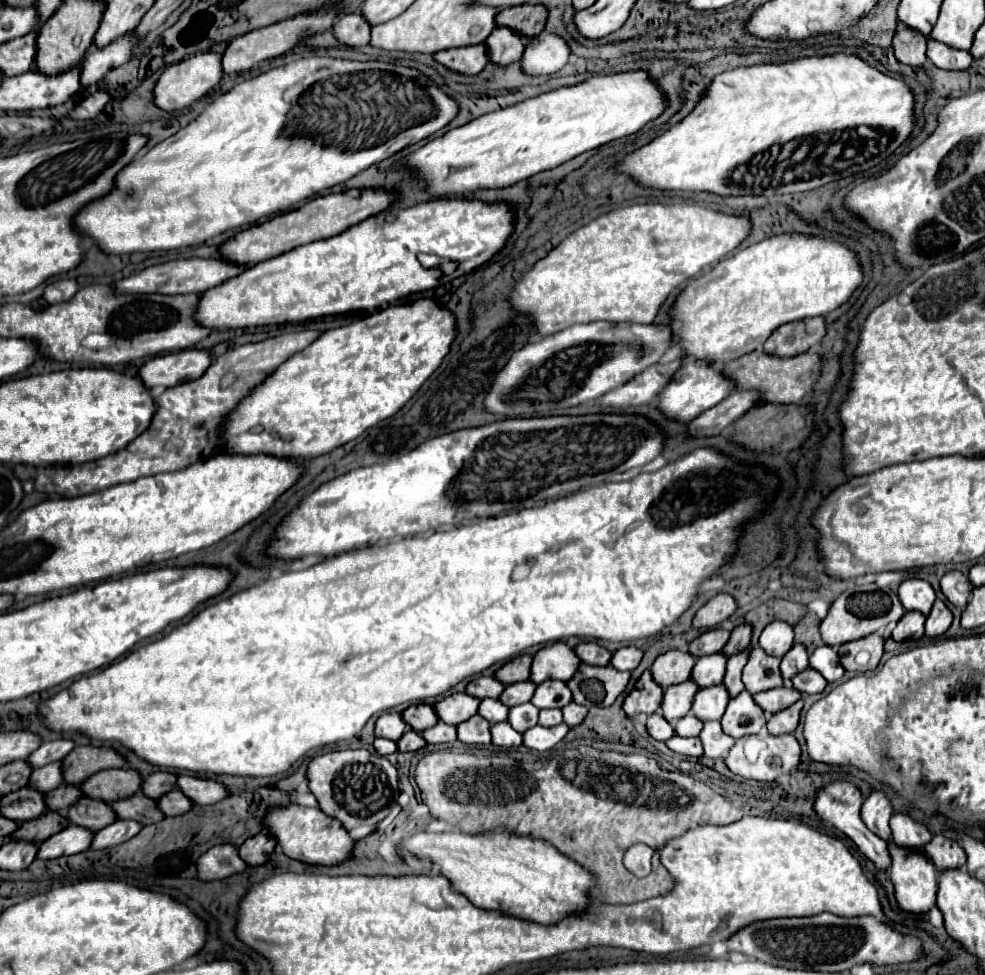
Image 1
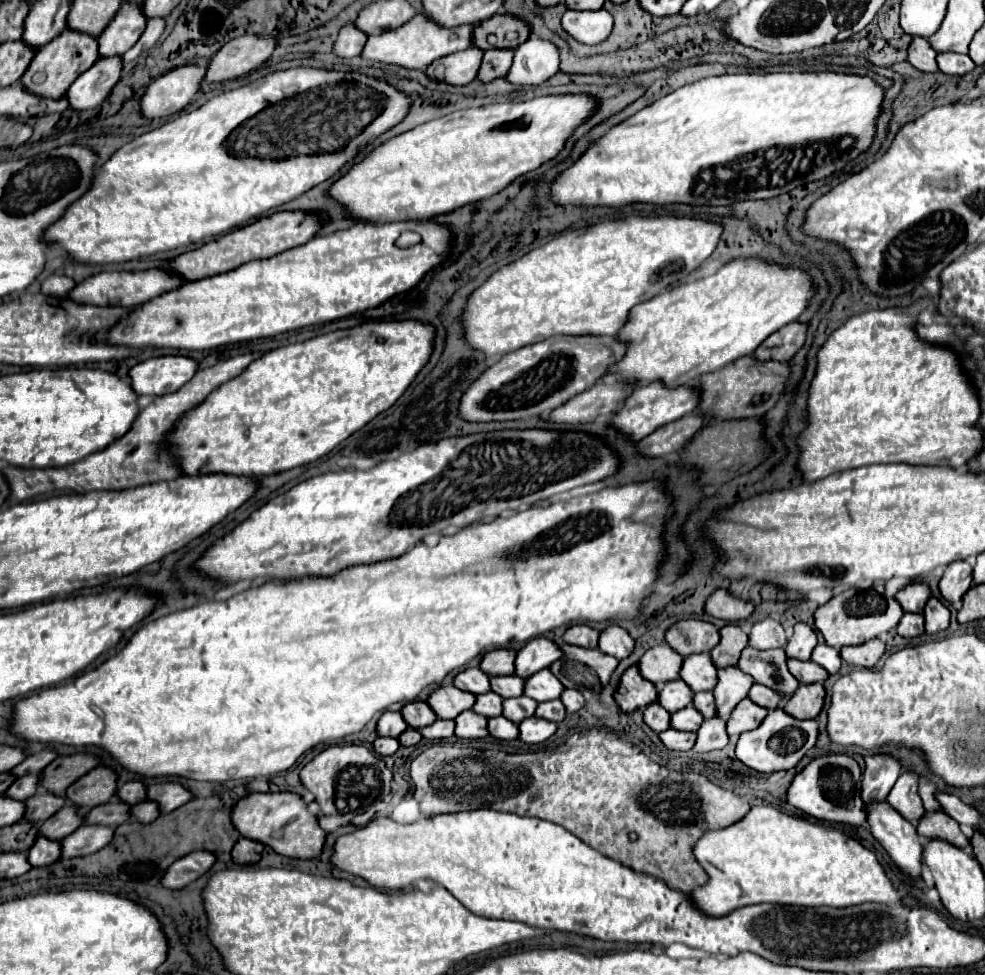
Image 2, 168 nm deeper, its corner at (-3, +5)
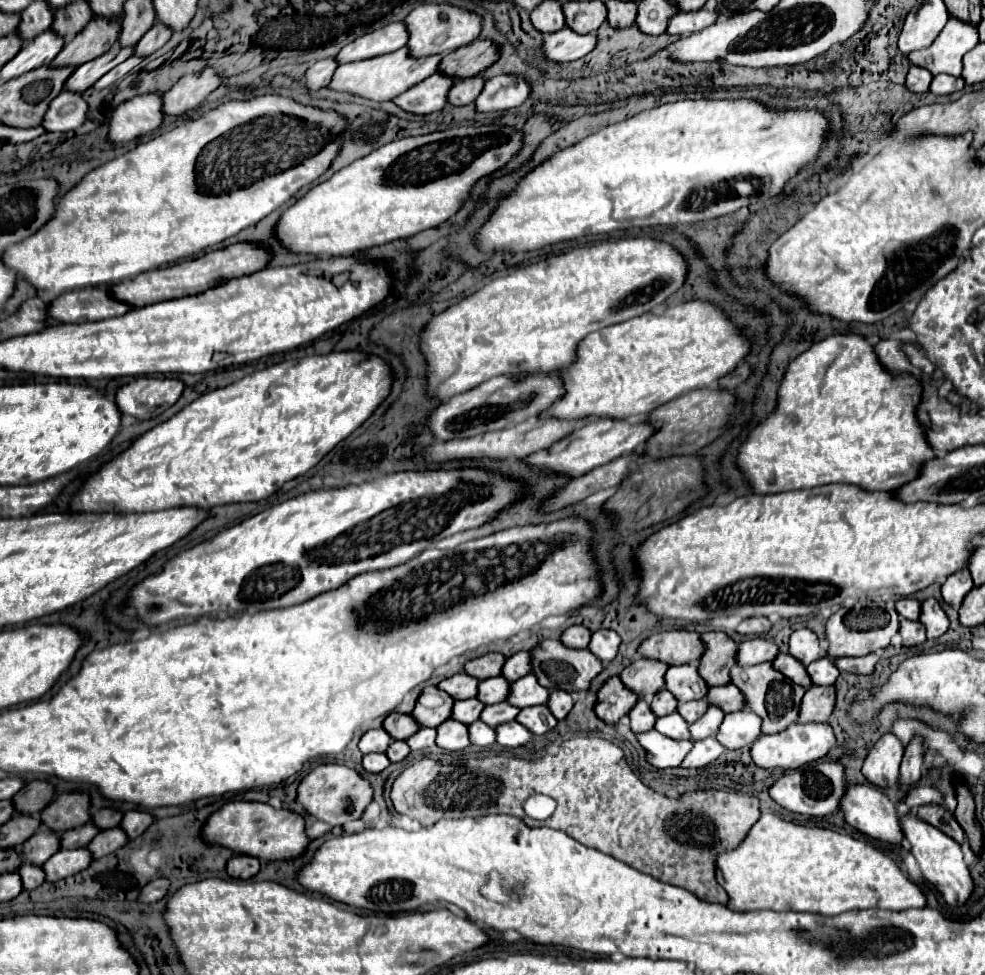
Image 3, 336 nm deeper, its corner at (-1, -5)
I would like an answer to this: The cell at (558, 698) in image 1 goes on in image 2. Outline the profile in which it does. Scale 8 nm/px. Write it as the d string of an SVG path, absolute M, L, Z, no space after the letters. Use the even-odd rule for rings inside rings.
M539 670L535 672L535 676L525 680L525 690L523 694L537 700L537 702L547 702L547 700L555 700L559 698L563 692L563 684L547 670Z

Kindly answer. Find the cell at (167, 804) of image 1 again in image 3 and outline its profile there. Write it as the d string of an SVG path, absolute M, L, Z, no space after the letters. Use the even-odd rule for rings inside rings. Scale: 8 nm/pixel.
M121 826L107 828L107 830L101 830L97 834L97 838L93 838L89 852L93 854L93 858L101 858L101 856L107 856L107 854L123 848L127 842L129 842L129 836L125 834L125 830Z

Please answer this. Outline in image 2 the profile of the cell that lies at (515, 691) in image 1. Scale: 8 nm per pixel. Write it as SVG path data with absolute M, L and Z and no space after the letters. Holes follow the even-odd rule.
M511 674L511 676L491 676L491 690L497 692L501 698L513 698L523 694L523 678Z

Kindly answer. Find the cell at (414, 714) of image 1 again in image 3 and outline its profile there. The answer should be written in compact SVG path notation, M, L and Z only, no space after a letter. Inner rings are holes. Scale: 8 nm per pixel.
M393 712L385 718L383 728L395 738L395 740L409 740L413 734L419 732L419 722L415 718L411 718L411 714L401 714L401 712Z

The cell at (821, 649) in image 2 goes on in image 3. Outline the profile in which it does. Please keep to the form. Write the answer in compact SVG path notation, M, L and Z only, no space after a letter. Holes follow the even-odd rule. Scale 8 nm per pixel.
M821 658L821 660L815 660L813 664L807 666L807 672L813 680L813 684L817 686L827 686L827 684L835 684L837 676L839 676L839 670L835 668L833 660L831 658Z

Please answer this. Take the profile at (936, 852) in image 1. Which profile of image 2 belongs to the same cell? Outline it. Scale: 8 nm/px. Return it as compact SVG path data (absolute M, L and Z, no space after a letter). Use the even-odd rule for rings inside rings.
M941 810L925 812L923 820L919 820L919 824L917 824L917 832L921 838L941 838L959 848L965 848L969 844L967 836L961 832L959 824Z

